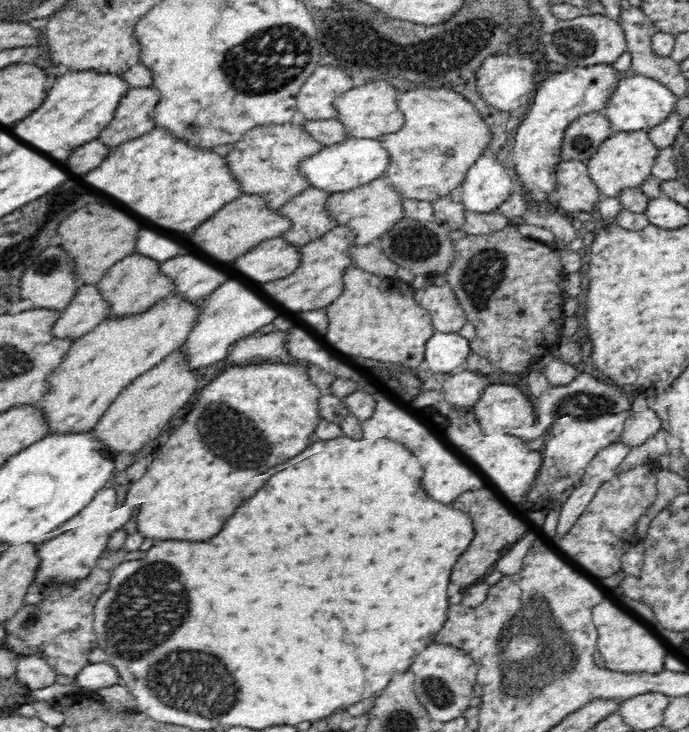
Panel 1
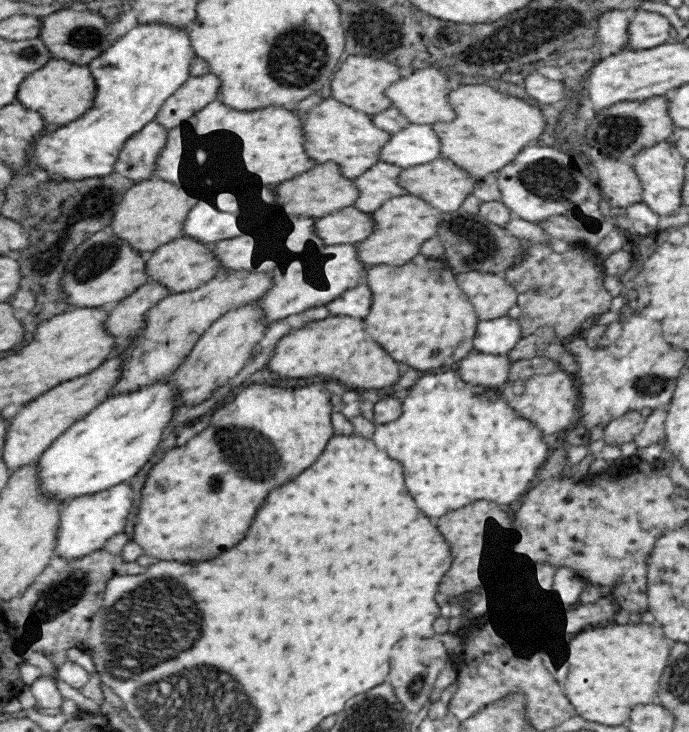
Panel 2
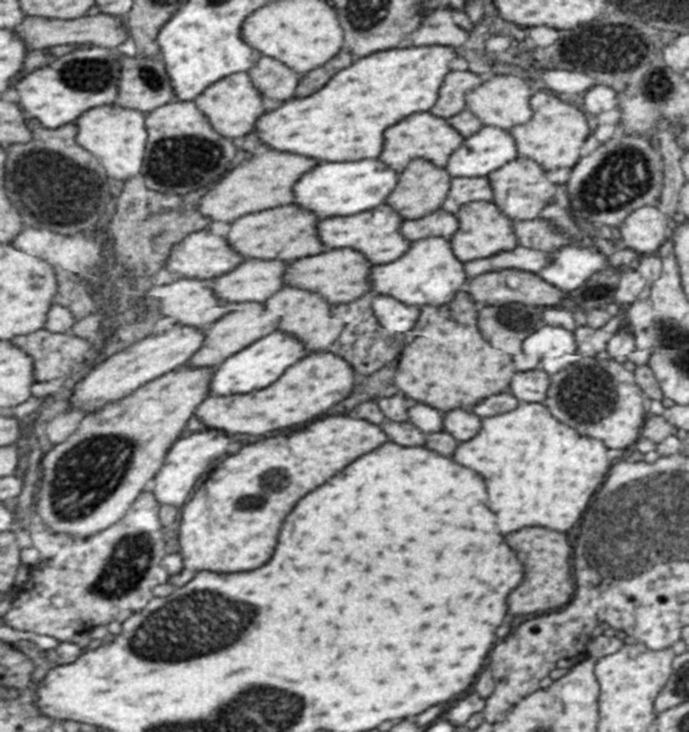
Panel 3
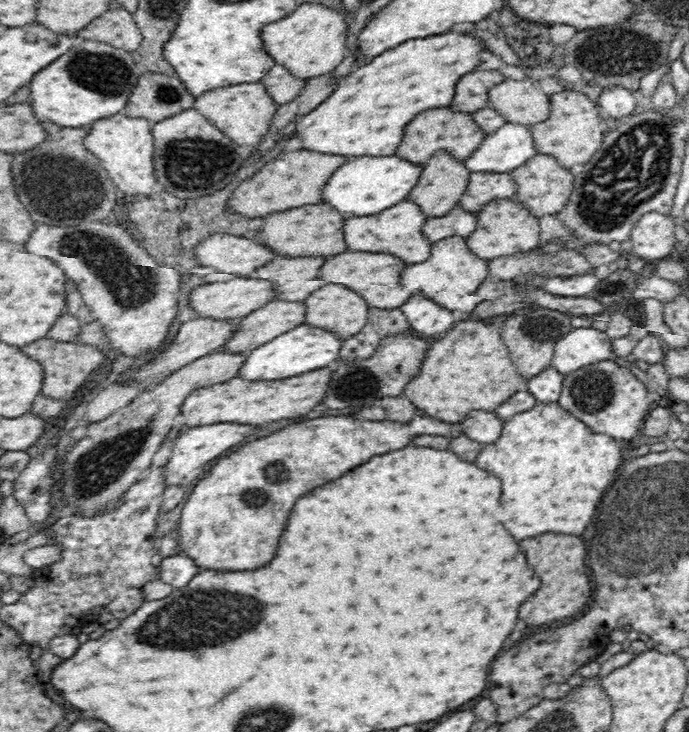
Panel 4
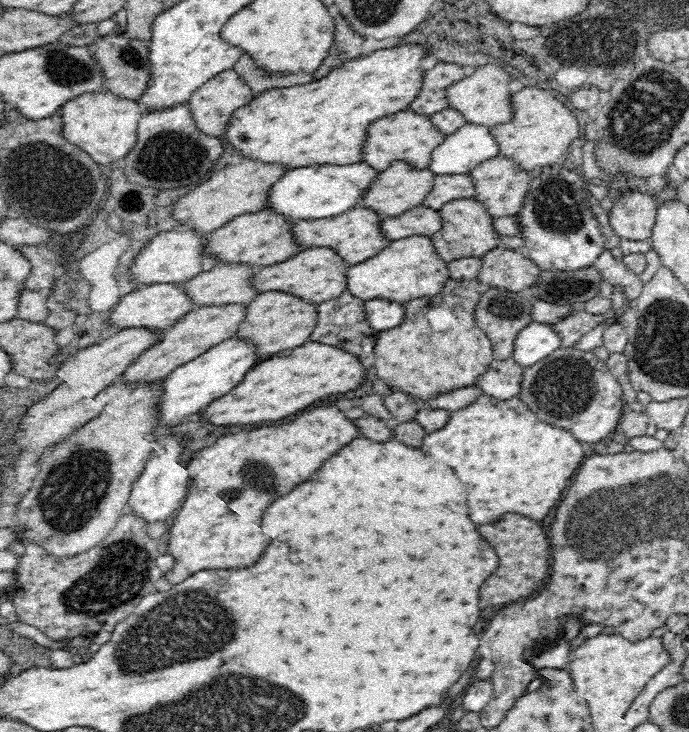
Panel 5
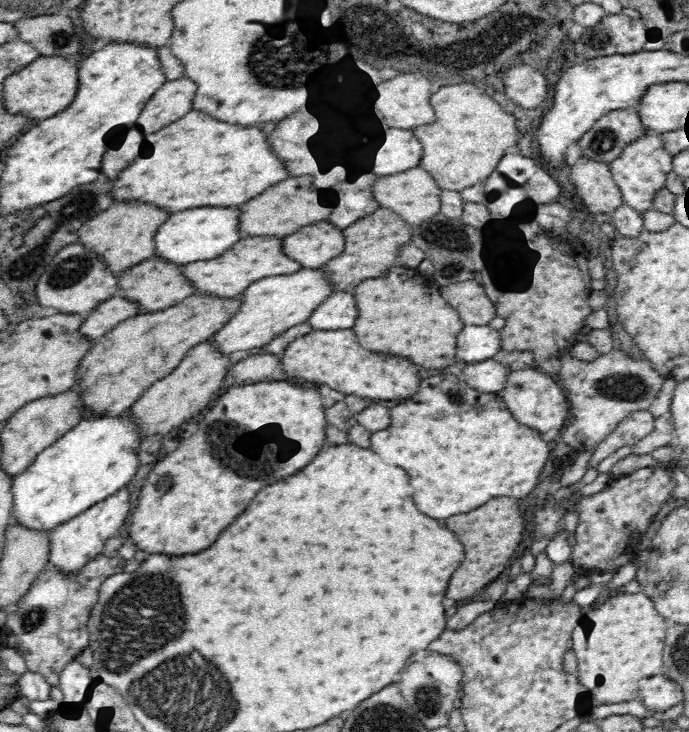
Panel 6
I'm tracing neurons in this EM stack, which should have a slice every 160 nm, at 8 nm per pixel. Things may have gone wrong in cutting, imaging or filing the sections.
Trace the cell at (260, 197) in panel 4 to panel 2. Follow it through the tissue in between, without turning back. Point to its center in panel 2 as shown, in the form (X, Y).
(153, 213)

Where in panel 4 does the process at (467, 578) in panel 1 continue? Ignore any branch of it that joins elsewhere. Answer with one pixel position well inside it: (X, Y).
(566, 590)

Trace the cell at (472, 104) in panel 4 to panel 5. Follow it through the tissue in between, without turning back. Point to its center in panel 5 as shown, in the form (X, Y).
(434, 98)

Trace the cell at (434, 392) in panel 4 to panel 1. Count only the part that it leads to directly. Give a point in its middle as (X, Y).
(373, 318)

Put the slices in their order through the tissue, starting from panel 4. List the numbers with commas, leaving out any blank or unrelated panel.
4, 3, 5, 2, 6, 1

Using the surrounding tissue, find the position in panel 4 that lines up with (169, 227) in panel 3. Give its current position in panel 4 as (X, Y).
(170, 229)

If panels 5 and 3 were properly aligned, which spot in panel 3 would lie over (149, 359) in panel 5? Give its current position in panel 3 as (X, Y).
(165, 364)

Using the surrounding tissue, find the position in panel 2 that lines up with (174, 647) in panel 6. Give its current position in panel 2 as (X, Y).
(180, 653)

